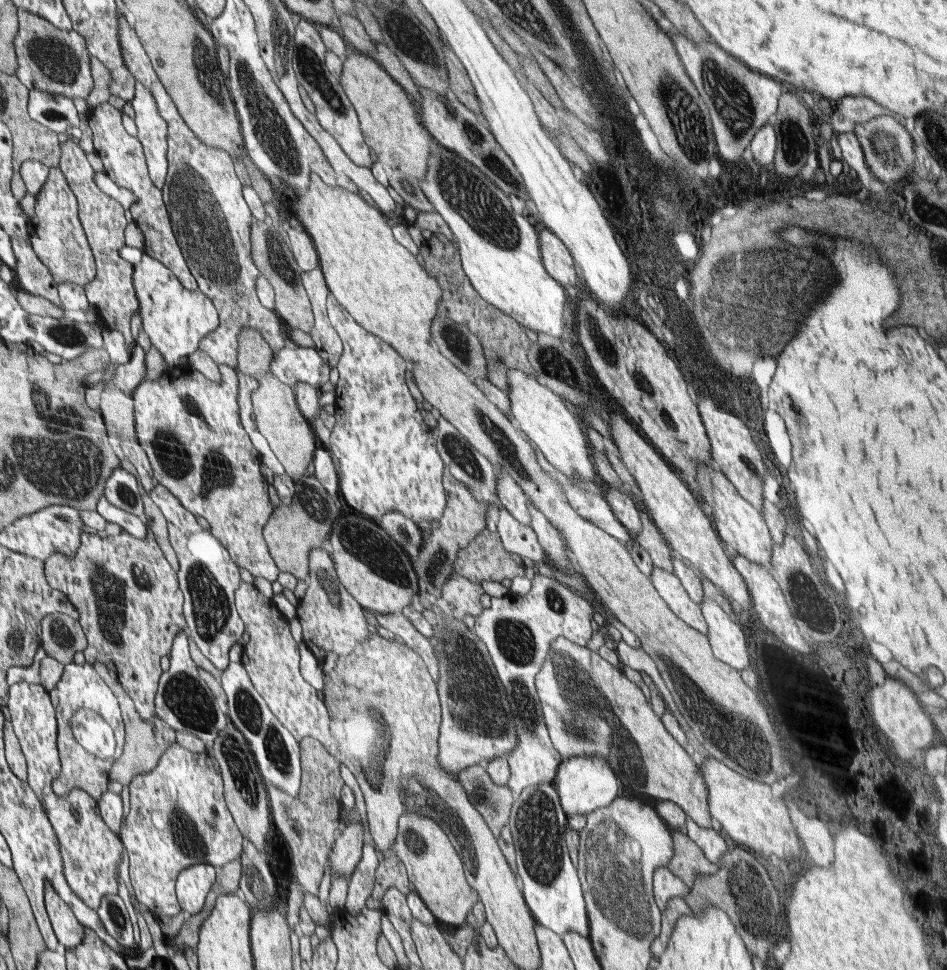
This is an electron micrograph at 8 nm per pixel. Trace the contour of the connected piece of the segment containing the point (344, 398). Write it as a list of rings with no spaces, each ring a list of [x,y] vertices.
[[[329,293],[326,312],[331,326],[343,343],[343,354],[337,368],[339,379],[336,385],[334,418],[336,423],[329,436],[326,447],[335,463],[335,470],[340,480],[340,493],[348,504],[367,514],[373,519],[392,511],[406,515],[414,522],[439,520],[446,509],[446,490],[442,488],[444,464],[434,446],[434,436],[424,424],[422,414],[416,406],[416,400],[410,396],[404,372],[406,362],[390,343],[372,334],[365,327],[355,322],[355,317],[339,300]]]

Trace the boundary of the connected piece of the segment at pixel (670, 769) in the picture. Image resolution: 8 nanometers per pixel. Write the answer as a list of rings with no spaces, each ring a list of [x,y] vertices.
[[[559,638],[548,649],[536,675],[536,687],[548,736],[562,762],[575,756],[602,754],[620,779],[628,778],[628,786],[634,786],[640,794],[678,804],[692,821],[711,828],[711,792],[698,764],[665,729],[636,683],[608,662],[604,654]]]

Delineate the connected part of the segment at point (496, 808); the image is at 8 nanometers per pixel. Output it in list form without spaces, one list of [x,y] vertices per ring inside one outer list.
[[[480,764],[464,769],[456,777],[464,785],[471,802],[481,812],[487,826],[495,832],[495,838],[499,838],[508,823],[510,810],[516,799],[512,790],[506,785],[494,784],[490,774]]]

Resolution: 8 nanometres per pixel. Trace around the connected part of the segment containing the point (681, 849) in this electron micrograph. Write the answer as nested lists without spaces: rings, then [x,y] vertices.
[[[674,829],[672,832],[674,840],[674,858],[668,864],[668,870],[678,875],[689,888],[692,887],[695,878],[702,873],[716,873],[720,866],[705,858],[700,846],[691,840],[686,834]]]

